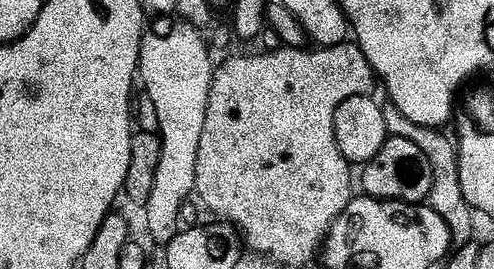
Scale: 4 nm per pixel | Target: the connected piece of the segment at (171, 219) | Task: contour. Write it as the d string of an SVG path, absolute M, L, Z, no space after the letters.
M186 23L179 25L178 29L162 37L149 35L141 42L139 81L145 84L145 93L153 104L153 113L157 116L156 128L161 138L159 167L156 168L155 183L145 204L149 217L148 238L158 247L169 245L177 237L183 205L196 190L199 139L203 139L203 123L207 119L207 103L215 68L215 61L209 58L209 49L201 38L204 37L202 30Z

